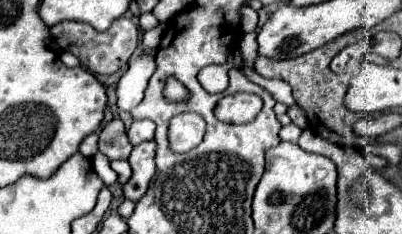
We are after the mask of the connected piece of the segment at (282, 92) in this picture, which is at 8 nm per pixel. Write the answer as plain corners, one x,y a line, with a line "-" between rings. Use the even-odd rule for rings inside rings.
245,69
245,75
247,75
253,83
261,85
263,89
267,89
267,91
275,97
275,101
285,103
287,107
293,107
293,105
295,105
295,99
293,99
293,95
291,95
291,87
289,87
285,81
265,79
265,77
261,77
261,75
257,75
257,73
253,73
253,71
249,71
249,69

